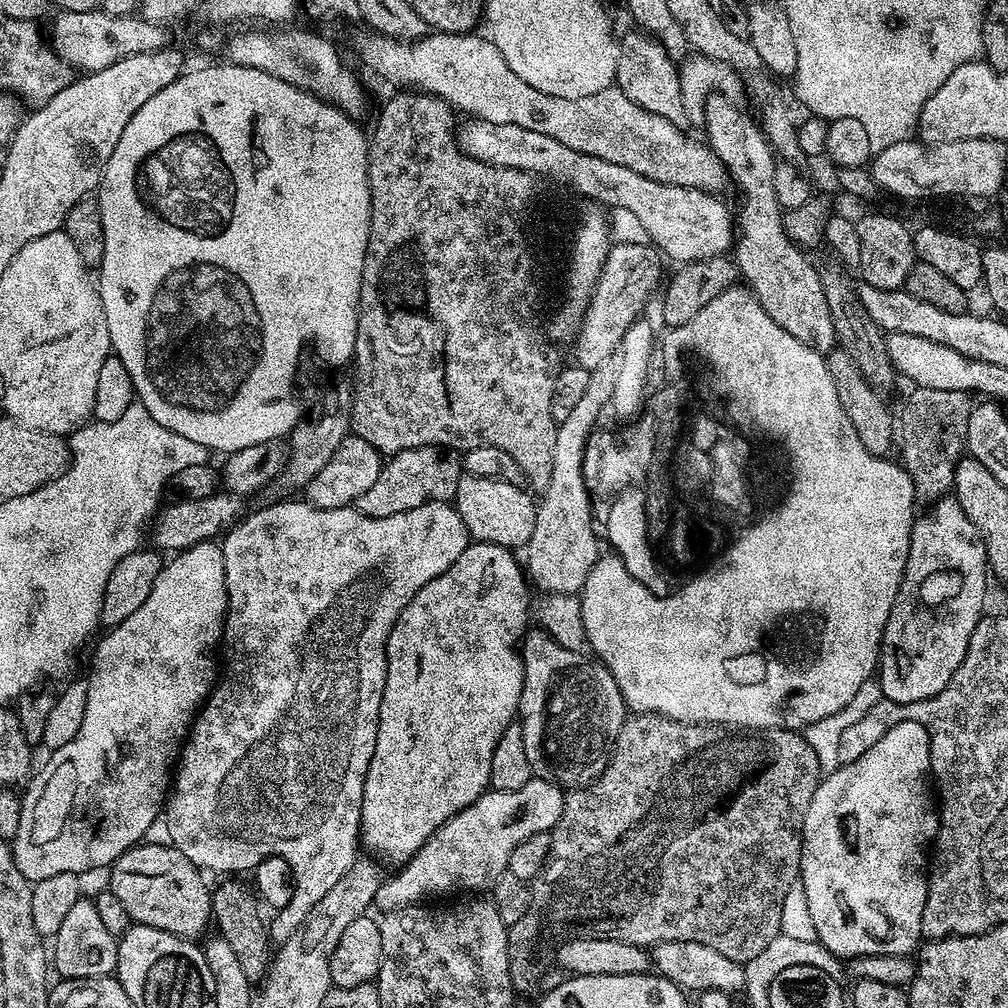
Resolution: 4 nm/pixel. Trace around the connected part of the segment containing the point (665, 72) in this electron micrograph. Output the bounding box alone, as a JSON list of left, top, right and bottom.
[615,30,689,126]

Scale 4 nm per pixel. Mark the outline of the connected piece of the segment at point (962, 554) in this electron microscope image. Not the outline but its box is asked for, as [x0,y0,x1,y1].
[880,499,990,704]

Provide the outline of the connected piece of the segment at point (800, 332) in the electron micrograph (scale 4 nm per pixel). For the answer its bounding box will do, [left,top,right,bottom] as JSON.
[702,94,837,354]

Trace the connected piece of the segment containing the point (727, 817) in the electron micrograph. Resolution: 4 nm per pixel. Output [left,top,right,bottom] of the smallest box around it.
[508,712,822,993]

